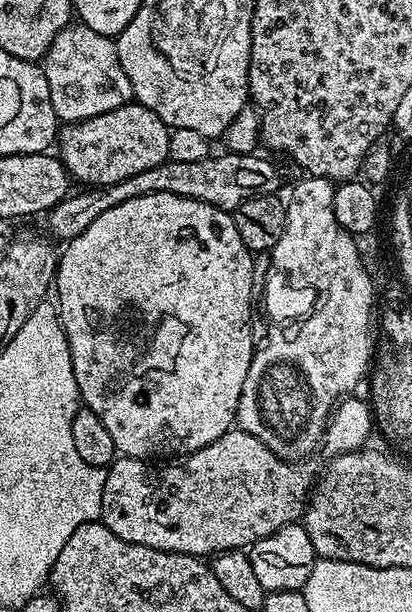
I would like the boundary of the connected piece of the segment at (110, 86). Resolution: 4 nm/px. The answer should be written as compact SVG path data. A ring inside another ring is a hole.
M71 25L56 33L40 66L48 81L52 109L56 109L63 124L100 117L134 99L128 73L124 73L124 65L120 65L117 42L109 35L96 33L96 29Z

